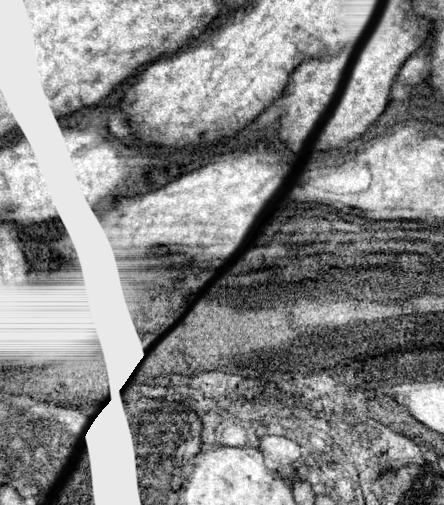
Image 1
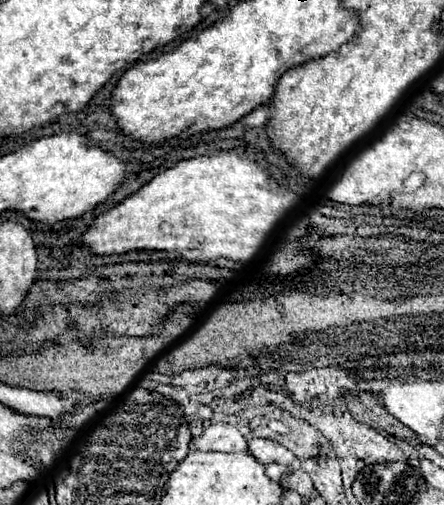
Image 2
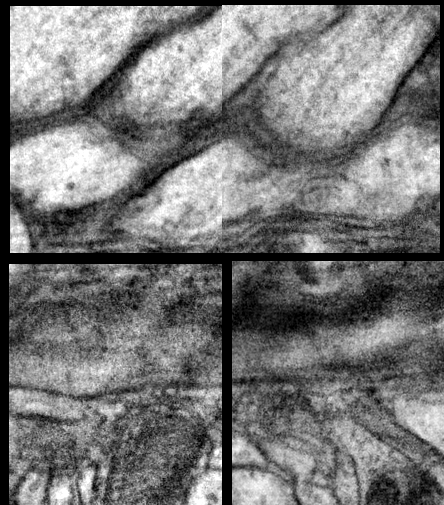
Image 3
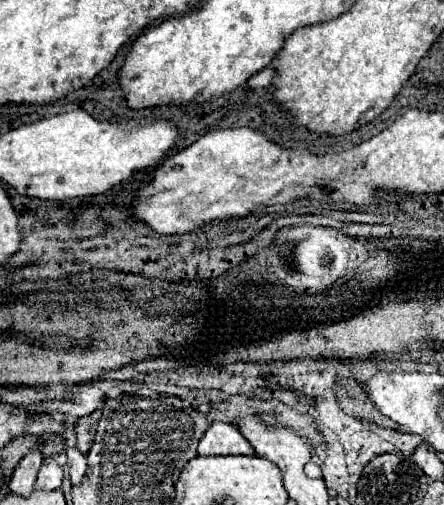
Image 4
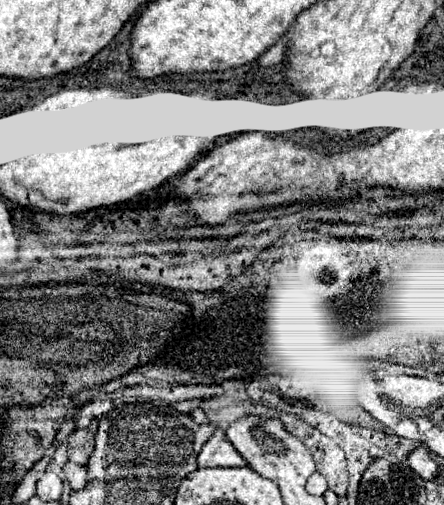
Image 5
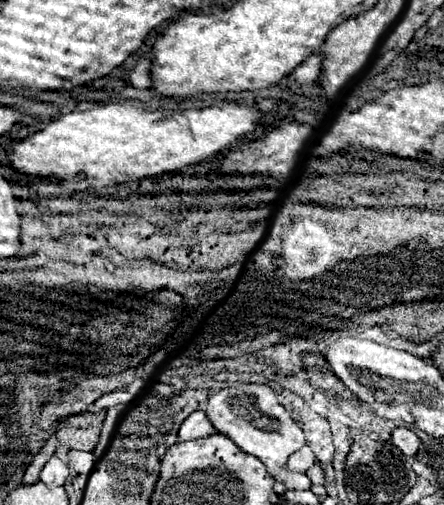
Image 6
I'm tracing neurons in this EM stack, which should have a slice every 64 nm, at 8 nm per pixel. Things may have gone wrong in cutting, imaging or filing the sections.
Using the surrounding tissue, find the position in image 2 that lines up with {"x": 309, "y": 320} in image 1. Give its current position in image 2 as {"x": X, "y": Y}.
{"x": 302, "y": 315}

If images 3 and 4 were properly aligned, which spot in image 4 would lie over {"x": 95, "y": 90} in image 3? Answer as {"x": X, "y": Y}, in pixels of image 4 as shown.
{"x": 85, "y": 84}

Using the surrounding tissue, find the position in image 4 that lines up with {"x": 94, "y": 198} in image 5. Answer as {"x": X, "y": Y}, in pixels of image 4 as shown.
{"x": 92, "y": 177}

